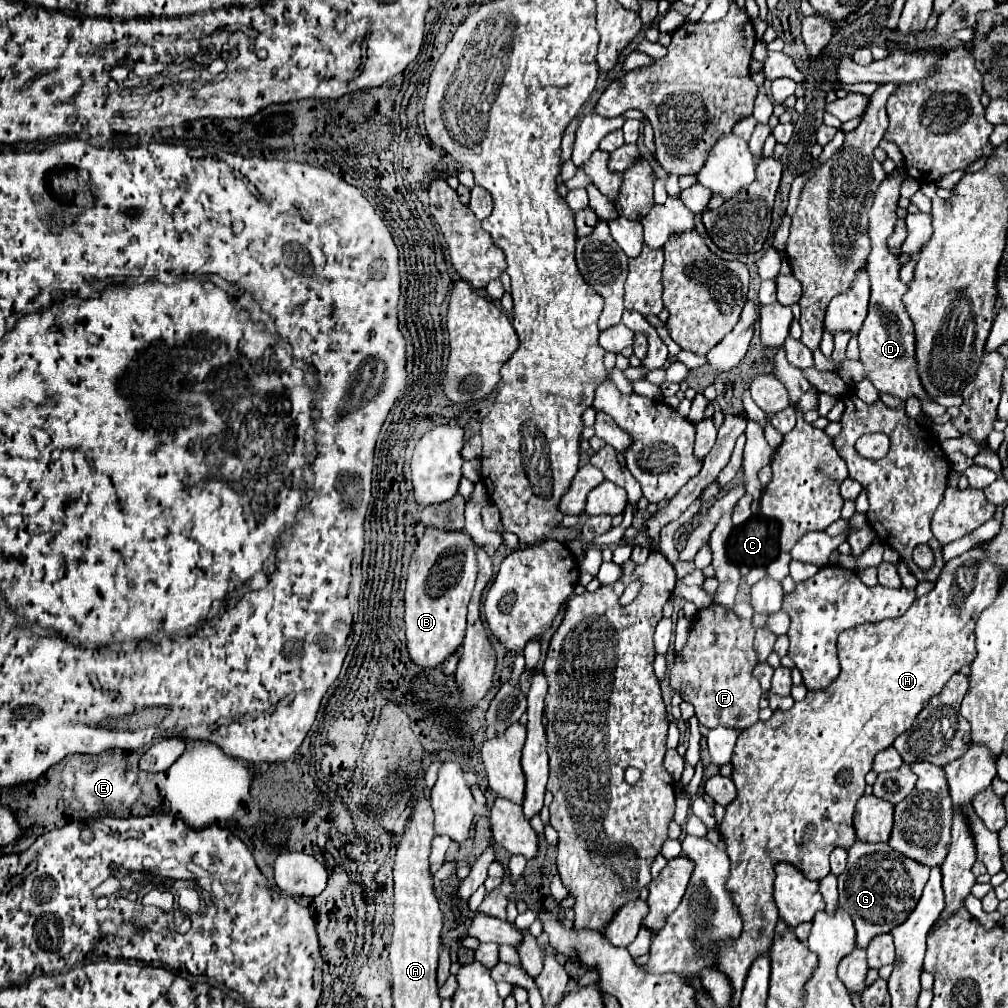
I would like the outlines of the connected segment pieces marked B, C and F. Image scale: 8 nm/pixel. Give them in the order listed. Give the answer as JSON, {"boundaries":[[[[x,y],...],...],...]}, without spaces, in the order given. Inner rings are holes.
{"boundaries":[[[[428,528],[412,554],[404,590],[404,626],[410,660],[420,668],[436,668],[448,660],[464,640],[466,606],[476,582],[476,544],[464,532]]],[[[754,516],[746,524],[732,530],[730,536],[730,560],[736,566],[768,566],[780,554],[780,526],[776,522]]],[[[712,604],[708,608],[702,608],[694,614],[688,640],[682,648],[682,652],[674,652],[674,664],[670,668],[670,690],[680,692],[684,702],[690,702],[696,708],[696,718],[702,726],[714,728],[714,726],[728,726],[736,730],[750,728],[758,722],[758,700],[762,696],[758,680],[752,676],[754,666],[758,664],[758,656],[752,648],[756,628],[752,626],[752,620],[738,618],[730,608]]]]}

